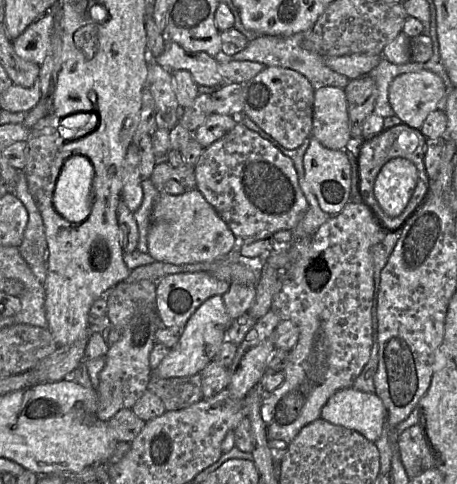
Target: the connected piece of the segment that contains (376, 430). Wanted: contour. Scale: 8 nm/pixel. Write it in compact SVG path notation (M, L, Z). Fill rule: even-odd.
M349 387L329 398L321 410L321 418L354 430L374 443L384 430L386 411L376 393Z

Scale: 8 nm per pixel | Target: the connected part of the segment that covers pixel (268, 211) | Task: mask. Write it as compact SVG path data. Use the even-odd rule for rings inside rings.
M241 122L221 139L204 148L195 166L195 175L196 189L215 208L234 235L242 239L260 232L292 231L308 209L308 202L299 185L292 160Z

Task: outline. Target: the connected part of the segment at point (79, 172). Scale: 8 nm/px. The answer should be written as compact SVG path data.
M72 155L63 163L53 205L69 221L80 222L87 218L94 175L91 161L83 155Z

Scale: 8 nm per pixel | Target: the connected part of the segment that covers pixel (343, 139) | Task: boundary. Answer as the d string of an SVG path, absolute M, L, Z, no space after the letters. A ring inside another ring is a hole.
M333 86L315 89L311 136L329 149L352 149L347 100L343 89Z

